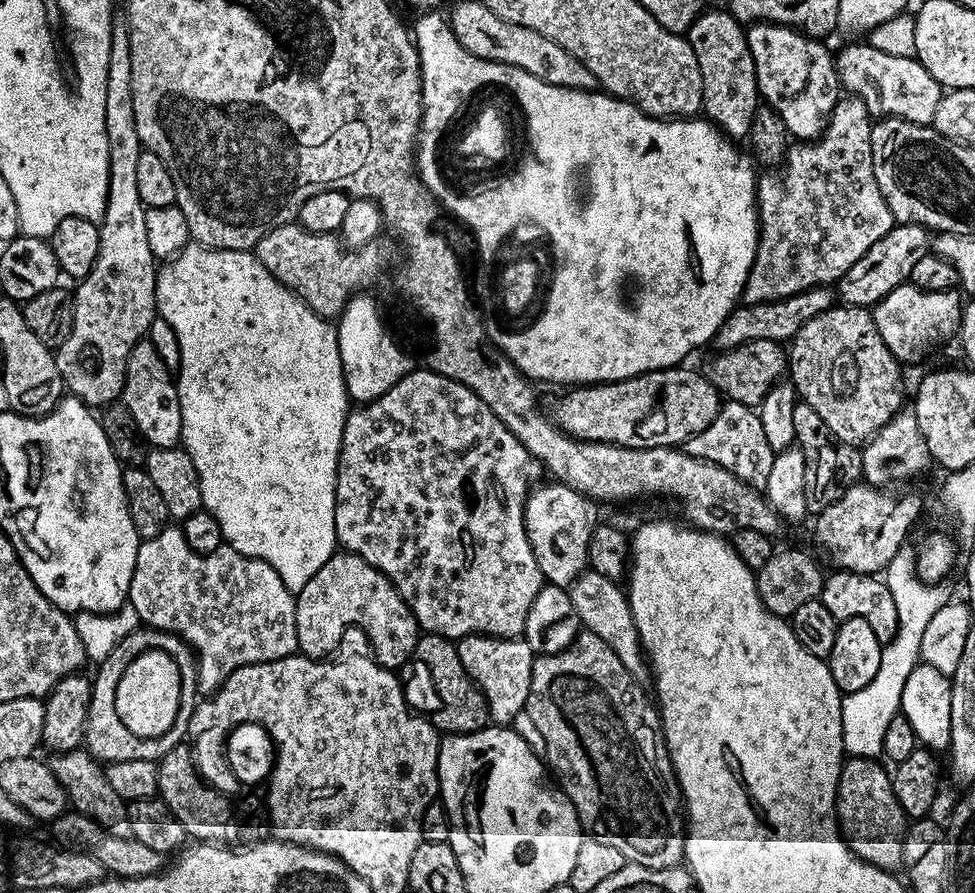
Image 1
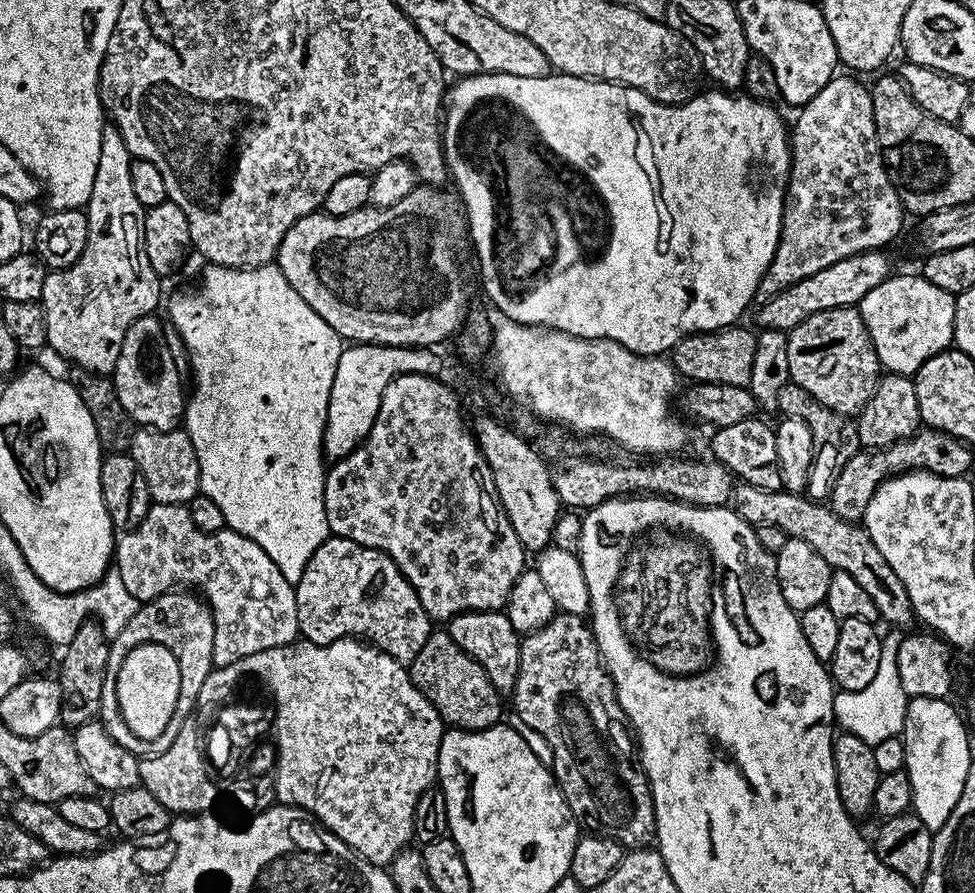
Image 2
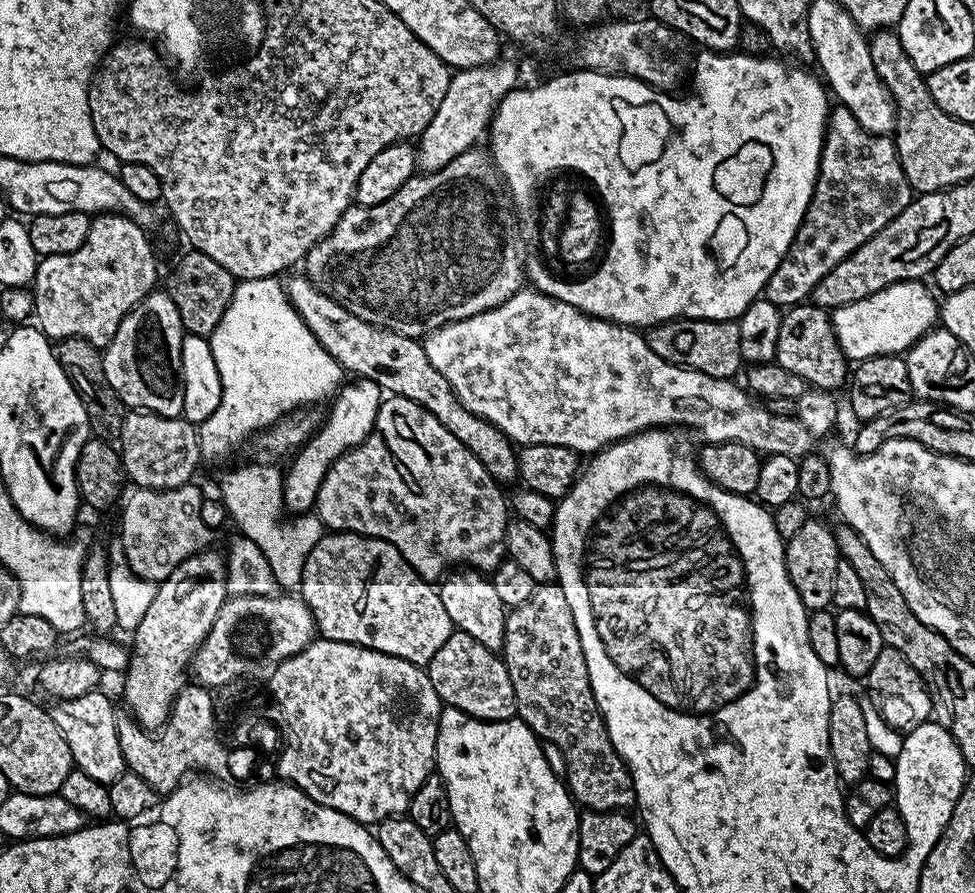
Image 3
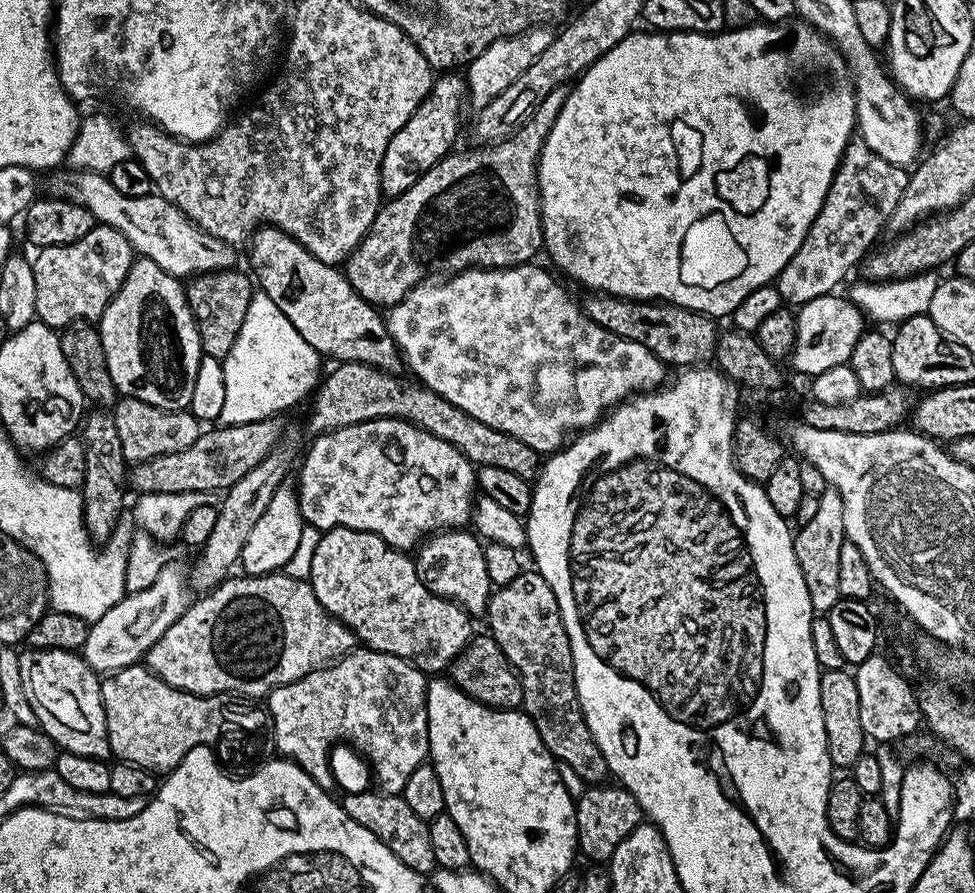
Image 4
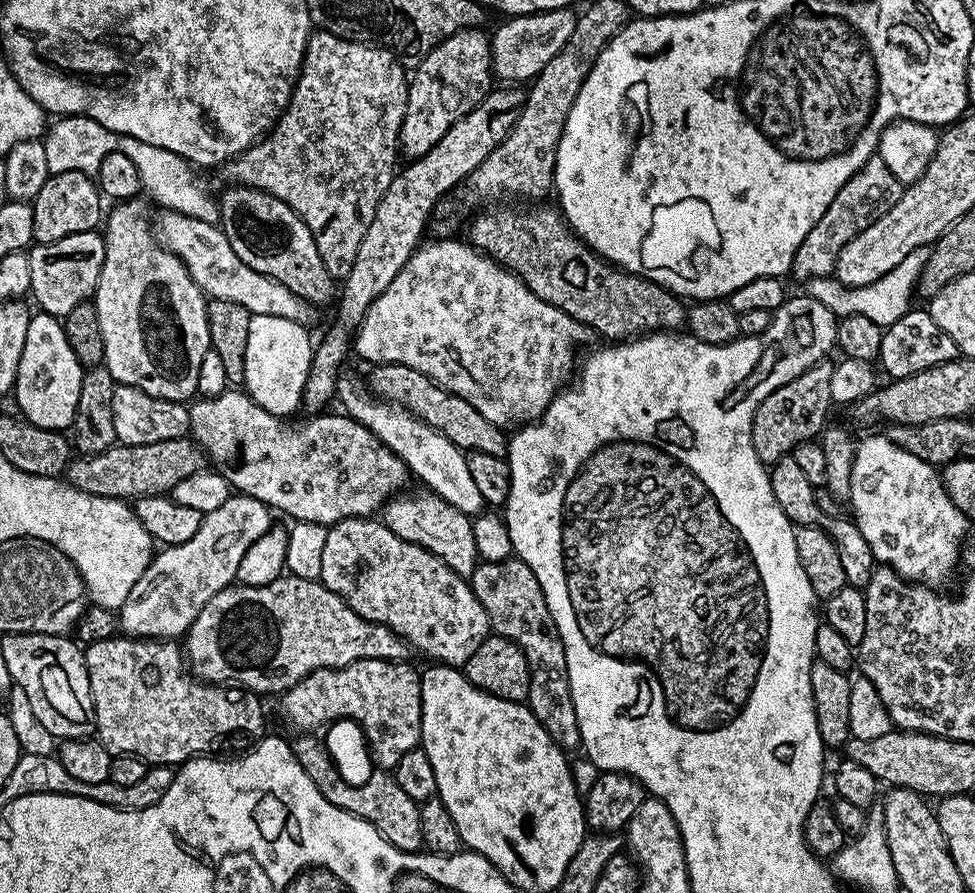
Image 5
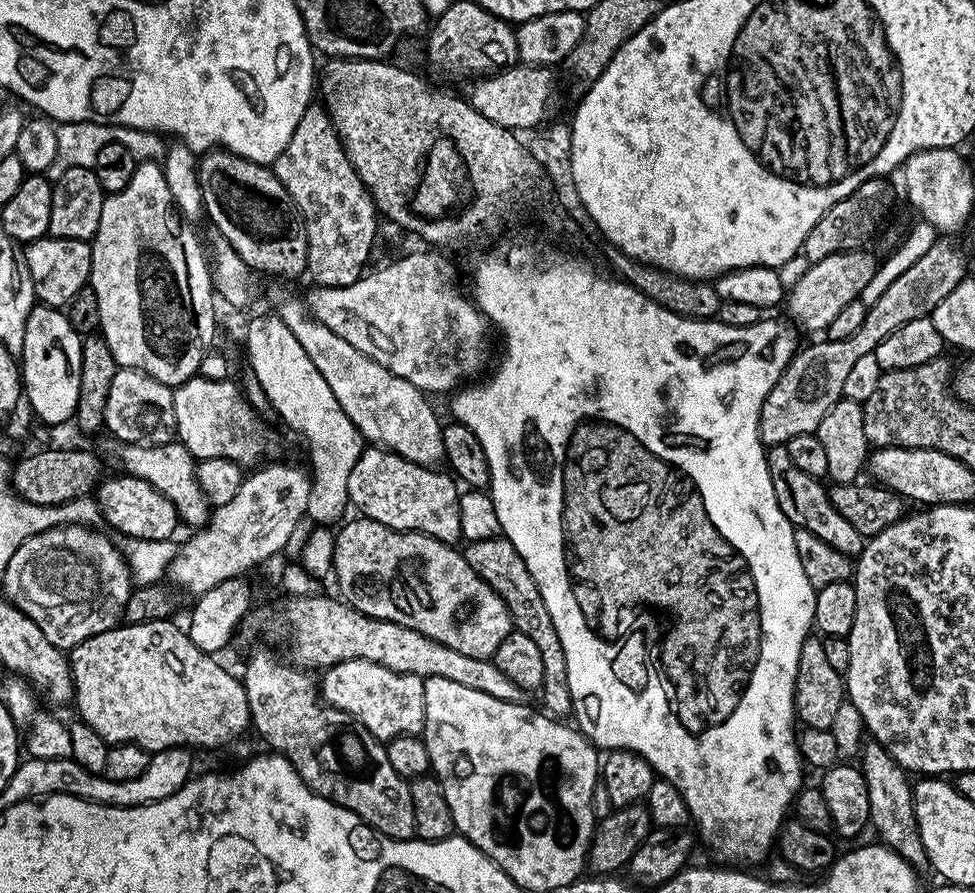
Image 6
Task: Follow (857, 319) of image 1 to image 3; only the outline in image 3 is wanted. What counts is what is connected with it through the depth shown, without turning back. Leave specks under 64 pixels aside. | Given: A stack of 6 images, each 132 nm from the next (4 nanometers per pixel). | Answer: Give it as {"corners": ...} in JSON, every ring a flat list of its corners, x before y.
{"corners":[[811,302,795,305,784,312,775,363,780,364,782,370,790,370,790,374,798,374,798,378,816,390,837,390,850,376,850,361,836,341,831,315]]}

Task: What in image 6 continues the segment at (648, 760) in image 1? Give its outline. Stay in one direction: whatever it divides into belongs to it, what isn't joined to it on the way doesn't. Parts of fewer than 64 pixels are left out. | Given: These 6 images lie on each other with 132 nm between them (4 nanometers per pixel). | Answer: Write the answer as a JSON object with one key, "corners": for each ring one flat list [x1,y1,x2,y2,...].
{"corners":[[503,534,494,538,470,540,463,545,462,551,466,562,470,562,470,570,478,574,506,602,506,610,512,616,512,627,517,632,531,638,534,646,538,646,538,654,542,654,542,686,538,693,543,711,553,718,568,718,573,715,570,698,570,682,566,674,566,654,562,650,562,638,558,638,558,630,554,630,554,618,550,618,550,610,546,610,546,602,540,593,534,574,526,566,522,554,514,550]]}

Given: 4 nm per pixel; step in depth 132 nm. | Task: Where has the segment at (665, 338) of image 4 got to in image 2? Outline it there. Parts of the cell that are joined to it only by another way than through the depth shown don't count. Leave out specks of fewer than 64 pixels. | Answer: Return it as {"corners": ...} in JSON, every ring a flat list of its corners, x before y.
{"corners":[[729,326,715,332,695,332,683,336,671,350,670,363,688,382,702,384,729,384,747,388,750,382,750,366,754,366,756,332,753,329]]}

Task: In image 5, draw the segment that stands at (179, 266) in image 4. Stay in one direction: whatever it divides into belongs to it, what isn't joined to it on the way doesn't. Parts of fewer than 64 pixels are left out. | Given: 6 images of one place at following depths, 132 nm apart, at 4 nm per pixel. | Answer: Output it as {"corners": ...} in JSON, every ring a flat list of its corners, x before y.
{"corners":[[164,210,159,214,161,216,155,217,154,220,154,232,161,246,167,252,173,252,184,263,190,278,204,291,205,297,237,303,239,306,244,306,256,318,272,316,268,318,276,322,311,325,313,305,298,298,290,290,286,290,286,286,282,286,282,282,274,282,274,278,266,278,266,274,258,274,258,270,250,270,250,266,246,266,246,262,242,262,242,258,238,258,238,254,234,254,234,246,230,246,223,228,210,222,199,221,198,218,187,217,182,213]]}

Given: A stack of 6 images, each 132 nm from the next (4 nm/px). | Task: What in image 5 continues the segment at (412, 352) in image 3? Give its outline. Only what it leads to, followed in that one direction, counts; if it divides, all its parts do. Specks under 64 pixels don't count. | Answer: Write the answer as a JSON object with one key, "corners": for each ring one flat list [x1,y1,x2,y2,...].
{"corners":[[228,186,218,196,220,208,219,227,223,228,230,246,234,246,234,254,250,266,250,270,258,270,258,274,266,274,266,278,274,278,274,282,282,282,286,290,290,290,298,298,308,304,319,306,328,299,333,299,334,277,322,266,322,254,318,254,318,246,314,242,314,234,310,234,310,226,294,214,286,202,274,198,257,188]]}

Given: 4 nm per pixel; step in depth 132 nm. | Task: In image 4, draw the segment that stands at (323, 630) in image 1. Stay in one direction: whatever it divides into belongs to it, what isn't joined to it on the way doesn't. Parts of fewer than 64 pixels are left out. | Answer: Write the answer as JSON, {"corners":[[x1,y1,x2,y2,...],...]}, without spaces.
{"corners":[[330,528,321,535,318,550,314,550,308,580,318,602,322,602,331,616,341,620,363,647,410,660,425,674,440,674,472,639,474,620,453,600,434,595,424,585,415,563,404,556,407,555,403,551,390,547,381,536,375,536,372,532]]}

